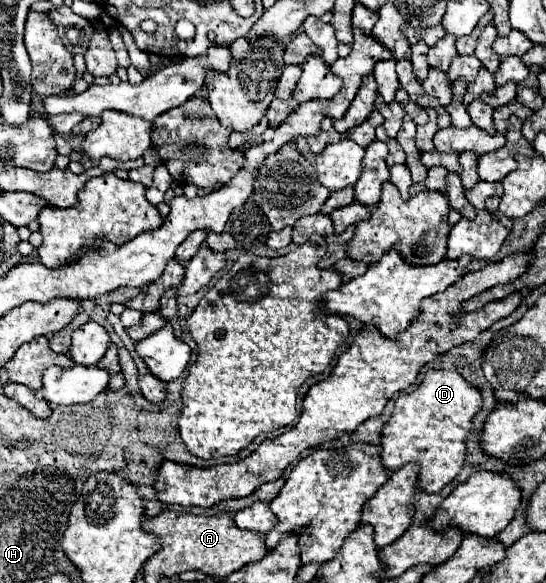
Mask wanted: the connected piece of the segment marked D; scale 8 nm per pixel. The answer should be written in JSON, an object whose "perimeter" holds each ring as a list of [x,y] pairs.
{"perimeter":[[[429,370],[425,380],[409,394],[395,400],[395,410],[381,434],[381,464],[395,472],[407,462],[419,464],[417,488],[427,494],[439,492],[449,484],[465,460],[465,436],[471,432],[471,420],[481,410],[481,392],[467,384],[453,370]]]}

